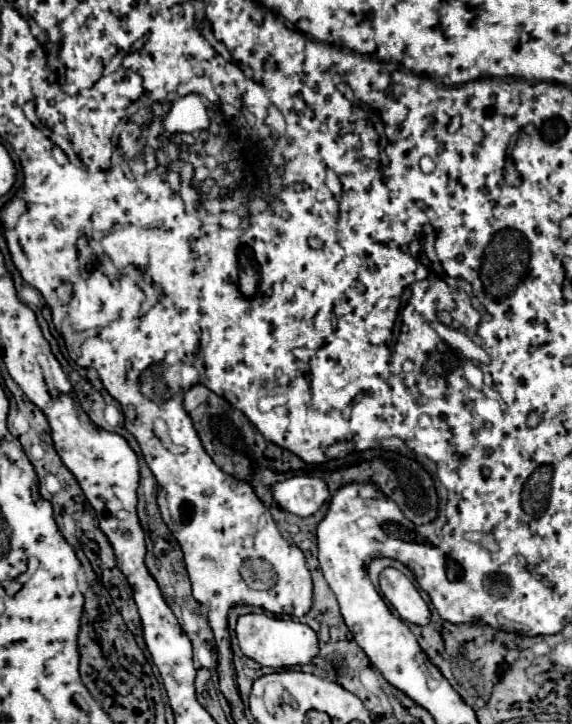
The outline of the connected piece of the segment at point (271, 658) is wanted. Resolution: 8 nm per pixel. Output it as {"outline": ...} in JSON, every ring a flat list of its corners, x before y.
{"outline":[[243,615,237,621,237,639,241,645,241,651,257,661,259,665,273,667,273,669,285,669,285,667,295,667,295,665,307,665,319,655,319,641,317,633,299,621,293,619,279,619,279,617,269,617,269,615]]}

